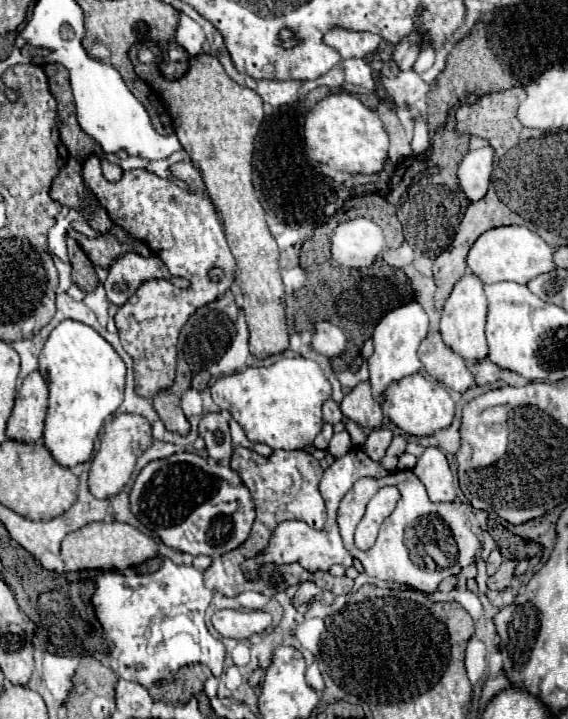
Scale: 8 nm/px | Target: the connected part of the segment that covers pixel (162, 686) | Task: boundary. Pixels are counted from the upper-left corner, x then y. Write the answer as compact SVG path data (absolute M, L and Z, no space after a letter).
M202 664L182 667L171 682L156 683L150 690L154 700L165 703L189 701L203 691L205 681L212 675L210 669Z

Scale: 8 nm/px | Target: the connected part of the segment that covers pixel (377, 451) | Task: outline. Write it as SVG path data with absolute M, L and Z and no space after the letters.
M373 429L363 445L363 451L367 457L371 457L373 461L381 461L389 443L393 439L393 433L389 429Z

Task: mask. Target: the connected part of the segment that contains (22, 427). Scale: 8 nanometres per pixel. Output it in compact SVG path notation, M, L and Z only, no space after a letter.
M39 371L25 377L15 399L13 413L7 421L7 437L15 441L39 441L43 437L43 421L47 415L49 387Z

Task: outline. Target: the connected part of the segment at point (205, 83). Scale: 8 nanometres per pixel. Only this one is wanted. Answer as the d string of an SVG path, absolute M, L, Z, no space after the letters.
M201 53L191 57L189 71L175 81L165 79L159 73L157 65L139 65L137 61L133 63L137 75L145 79L155 89L155 93L161 95L163 103L169 107L175 133L181 144L179 142L179 151L175 151L171 157L161 161L149 161L141 157L119 159L115 153L107 155L107 159L111 163L119 163L119 167L123 169L139 167L163 179L171 179L167 171L169 165L185 159L185 155L191 157L193 165L199 171L203 169L201 175L207 193L223 217L225 237L237 261L237 281L244 299L242 311L245 311L247 327L251 333L249 337L251 353L259 359L283 353L289 347L289 333L285 325L285 301L283 301L283 283L279 275L279 265L300 265L298 249L295 251L295 247L301 247L304 241L312 236L312 228L309 225L291 227L283 221L280 221L279 227L269 228L265 223L265 211L259 199L255 197L255 189L251 183L253 141L263 121L261 97L255 91L241 87L233 79L229 79L225 69L221 69L221 63L213 55Z

